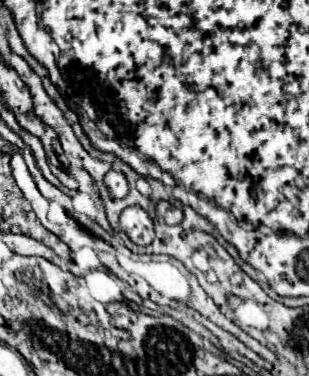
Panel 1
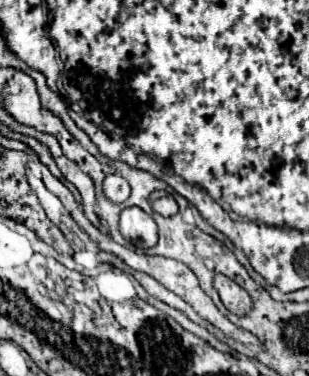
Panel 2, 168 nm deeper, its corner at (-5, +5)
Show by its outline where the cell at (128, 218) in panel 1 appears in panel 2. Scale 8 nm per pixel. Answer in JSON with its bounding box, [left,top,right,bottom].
[120,208,158,250]

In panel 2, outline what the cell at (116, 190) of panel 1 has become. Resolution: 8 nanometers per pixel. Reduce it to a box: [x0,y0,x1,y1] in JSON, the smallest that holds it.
[102,174,130,204]

